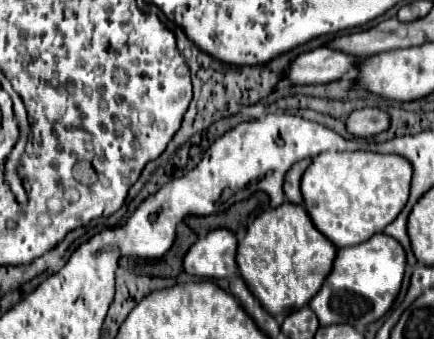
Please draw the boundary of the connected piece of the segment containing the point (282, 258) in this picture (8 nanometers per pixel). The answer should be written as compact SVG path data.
M283 203L255 217L237 245L237 269L249 291L269 315L283 321L289 313L305 307L321 289L335 259L335 247L311 223L301 205Z

